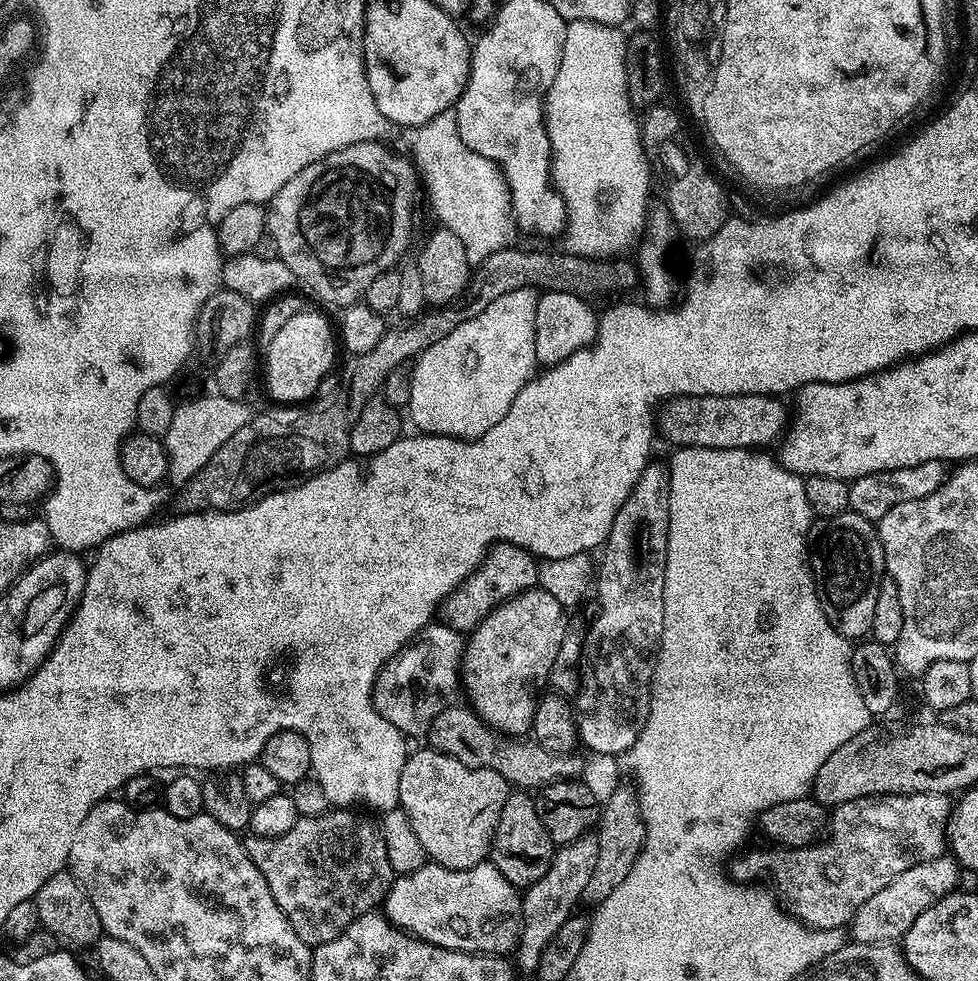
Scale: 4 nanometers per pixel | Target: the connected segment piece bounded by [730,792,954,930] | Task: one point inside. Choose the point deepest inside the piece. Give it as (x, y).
(872, 840)

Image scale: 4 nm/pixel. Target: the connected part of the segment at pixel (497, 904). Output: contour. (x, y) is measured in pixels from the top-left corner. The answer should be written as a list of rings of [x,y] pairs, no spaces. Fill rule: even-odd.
[[[491,862],[475,864],[469,868],[444,868],[441,864],[423,864],[405,876],[393,879],[388,895],[382,905],[383,915],[398,928],[411,932],[419,940],[430,942],[439,948],[455,952],[478,952],[481,954],[508,954],[520,939],[520,902],[522,896]]]

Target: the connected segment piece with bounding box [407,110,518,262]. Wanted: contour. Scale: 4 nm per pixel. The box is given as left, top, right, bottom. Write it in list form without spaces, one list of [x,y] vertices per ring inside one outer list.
[[[449,110],[430,118],[430,122],[419,124],[407,133],[408,148],[411,159],[418,169],[419,175],[428,183],[428,192],[432,195],[432,208],[436,211],[439,223],[443,227],[454,230],[462,246],[466,246],[469,261],[479,262],[490,258],[498,250],[509,247],[513,243],[512,235],[518,232],[516,218],[512,215],[512,195],[504,176],[500,173],[500,166],[490,162],[490,158],[482,158],[474,150],[462,142],[458,134],[458,122],[455,111]]]

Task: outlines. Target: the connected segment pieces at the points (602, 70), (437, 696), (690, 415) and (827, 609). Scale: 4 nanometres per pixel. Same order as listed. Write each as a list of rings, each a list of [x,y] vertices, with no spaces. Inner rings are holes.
[[[569,20],[567,25],[558,74],[548,87],[544,101],[544,127],[548,129],[548,141],[552,147],[552,182],[568,212],[567,251],[574,256],[604,252],[608,258],[616,258],[624,254],[632,243],[635,245],[643,233],[650,211],[648,195],[652,192],[642,128],[628,98],[624,61],[628,42],[625,33],[620,33],[621,29],[611,24]]]
[[[443,622],[423,628],[415,640],[407,643],[378,674],[372,690],[372,705],[405,737],[423,737],[428,727],[455,700],[462,688],[462,661],[466,640]]]
[[[762,395],[673,396],[658,412],[658,432],[673,447],[706,449],[763,448],[785,433],[790,414],[779,397]]]
[[[849,510],[834,517],[813,519],[806,539],[808,567],[812,570],[812,580],[826,618],[846,637],[867,637],[874,622],[878,586],[886,576],[877,525]]]

